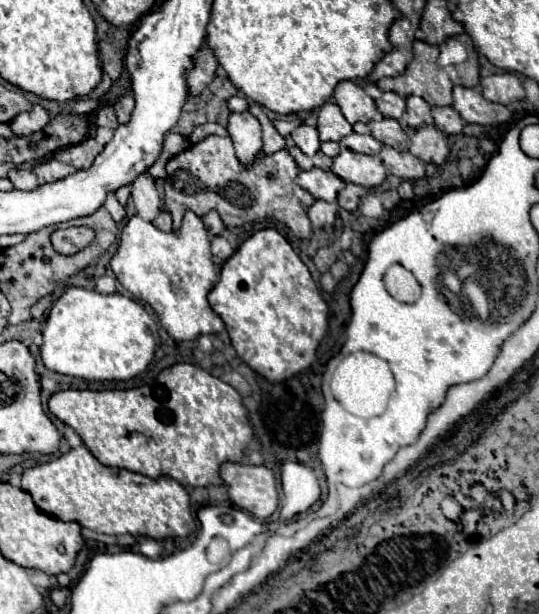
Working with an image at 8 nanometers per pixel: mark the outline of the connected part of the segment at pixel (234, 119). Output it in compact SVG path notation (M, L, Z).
M232 112L228 118L228 134L234 142L236 158L240 160L242 166L250 168L256 162L258 152L262 150L260 122L250 112L244 112L244 114Z

